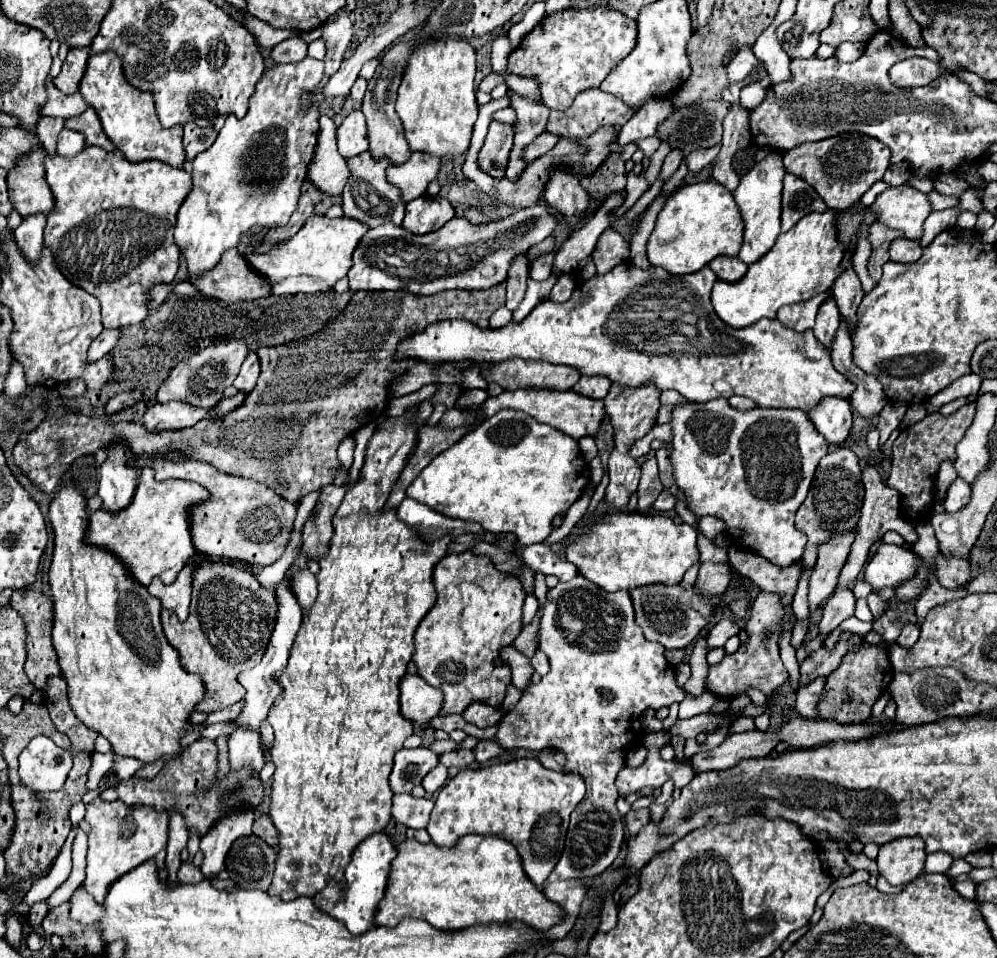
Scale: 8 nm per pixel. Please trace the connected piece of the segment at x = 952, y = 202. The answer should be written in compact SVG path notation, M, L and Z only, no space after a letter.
M933 189L931 193L927 193L927 199L929 199L929 203L931 203L931 209L949 209L949 207L955 207L955 205L959 203L959 199L941 195L941 193L937 193L935 189Z

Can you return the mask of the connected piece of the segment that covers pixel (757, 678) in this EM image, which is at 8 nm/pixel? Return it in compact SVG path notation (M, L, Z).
M759 591L759 595L749 603L749 619L745 623L747 641L731 655L725 655L721 663L709 665L709 675L705 679L705 691L721 697L721 699L735 699L745 695L749 687L771 695L779 689L787 679L787 671L779 657L779 639L783 635L785 621L791 621L783 597L769 591Z

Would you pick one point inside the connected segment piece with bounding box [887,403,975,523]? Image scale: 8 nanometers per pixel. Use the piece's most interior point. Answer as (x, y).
(920, 448)

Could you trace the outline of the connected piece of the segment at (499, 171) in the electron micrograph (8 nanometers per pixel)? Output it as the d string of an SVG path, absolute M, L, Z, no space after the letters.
M491 121L489 133L479 151L479 159L477 159L479 169L495 179L505 177L505 167L509 161L509 151L513 147L513 137L515 131L511 125L505 125L501 121Z

